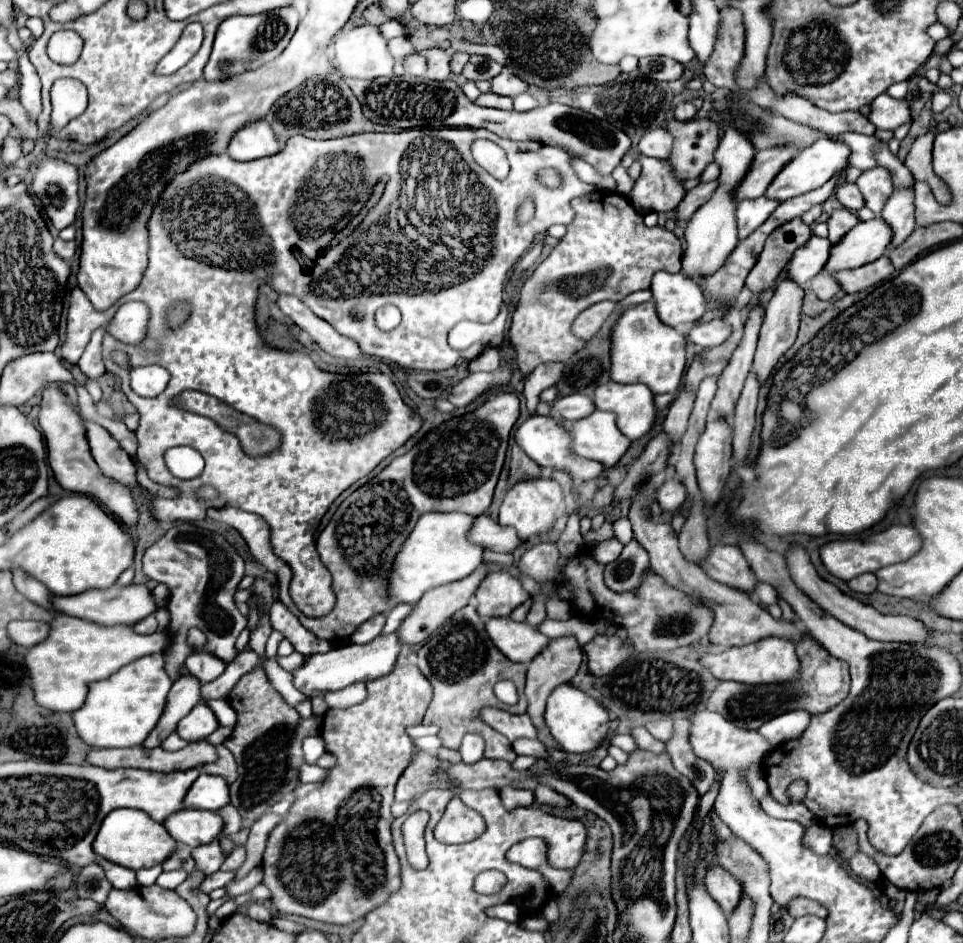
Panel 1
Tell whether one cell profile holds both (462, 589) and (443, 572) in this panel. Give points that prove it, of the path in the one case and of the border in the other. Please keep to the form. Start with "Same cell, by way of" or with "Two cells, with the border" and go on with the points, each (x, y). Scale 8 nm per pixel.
Two cells, with the border (412, 605), (416, 604), (423, 597), (423, 594), (426, 594), (434, 587), (466, 578), (484, 562)

